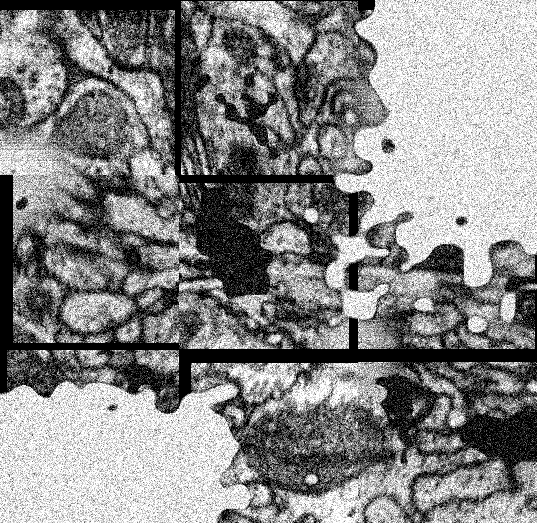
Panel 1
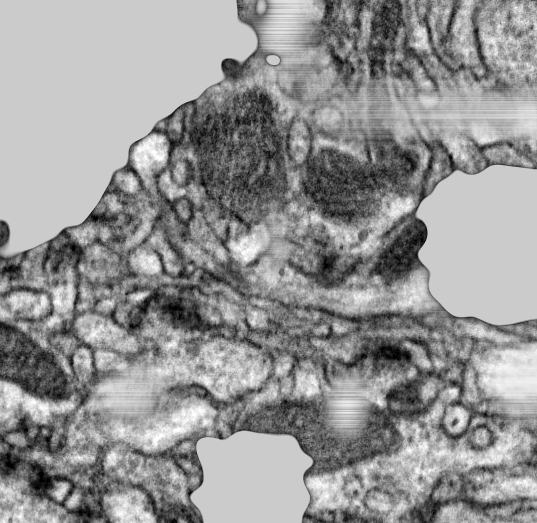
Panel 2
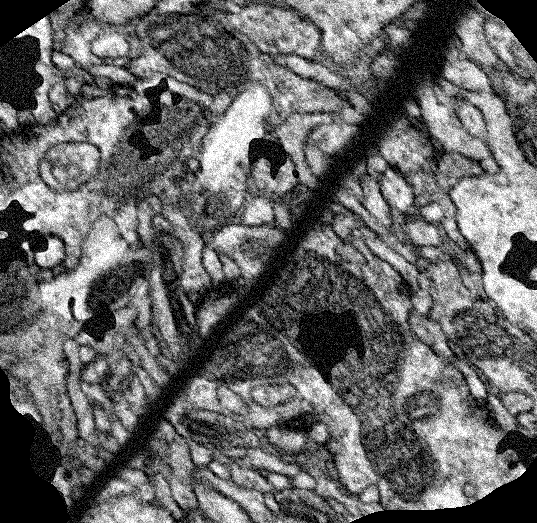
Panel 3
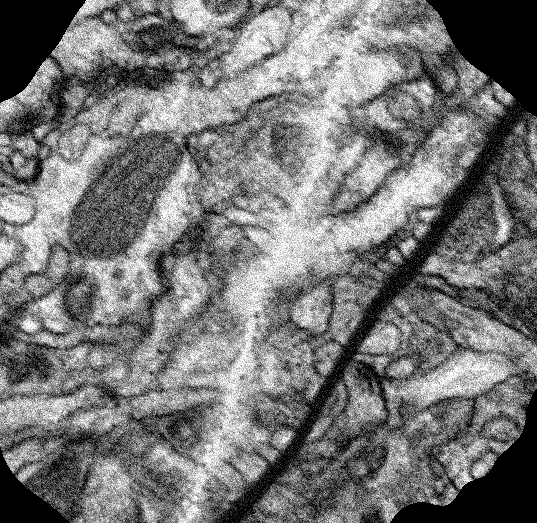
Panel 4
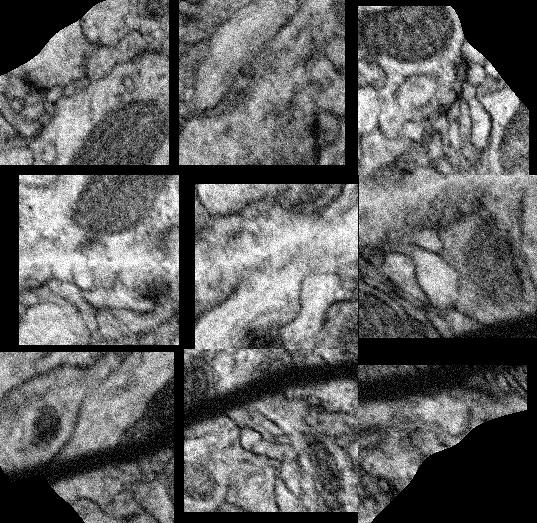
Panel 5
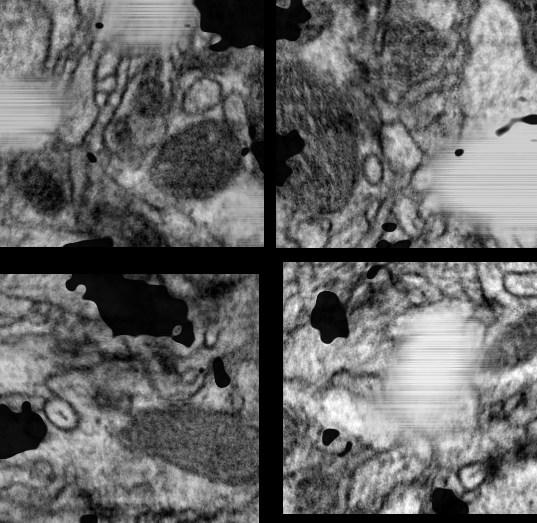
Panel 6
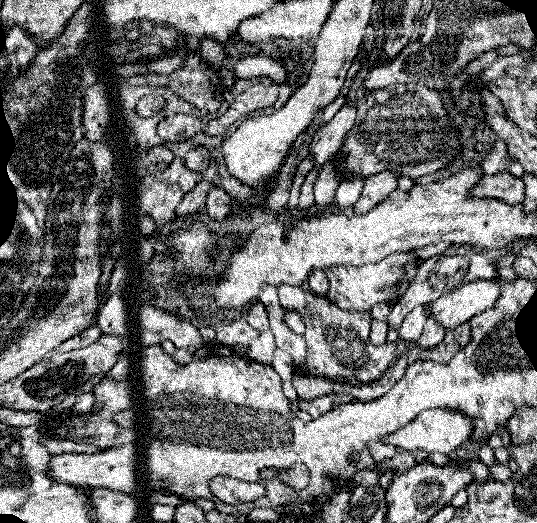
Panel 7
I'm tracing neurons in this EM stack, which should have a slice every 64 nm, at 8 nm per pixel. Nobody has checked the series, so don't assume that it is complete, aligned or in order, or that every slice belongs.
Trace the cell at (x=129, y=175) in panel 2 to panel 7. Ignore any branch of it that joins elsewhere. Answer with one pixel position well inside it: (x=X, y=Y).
(x=378, y=185)

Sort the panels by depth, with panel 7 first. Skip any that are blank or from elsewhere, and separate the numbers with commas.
7, 4, 1, 5, 2, 6, 3

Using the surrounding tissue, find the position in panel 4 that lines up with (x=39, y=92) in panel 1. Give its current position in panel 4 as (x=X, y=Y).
(x=528, y=193)

